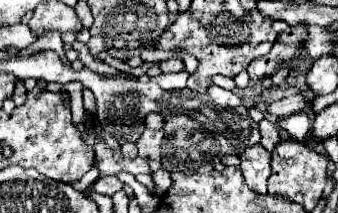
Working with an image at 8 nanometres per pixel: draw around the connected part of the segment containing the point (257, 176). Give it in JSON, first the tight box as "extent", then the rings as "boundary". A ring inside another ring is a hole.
{"extent":[240,144,272,194],"boundary":[[[254,144],[240,154],[240,170],[244,174],[244,180],[248,188],[258,194],[266,192],[270,176],[270,158],[272,154],[260,144]]]}

